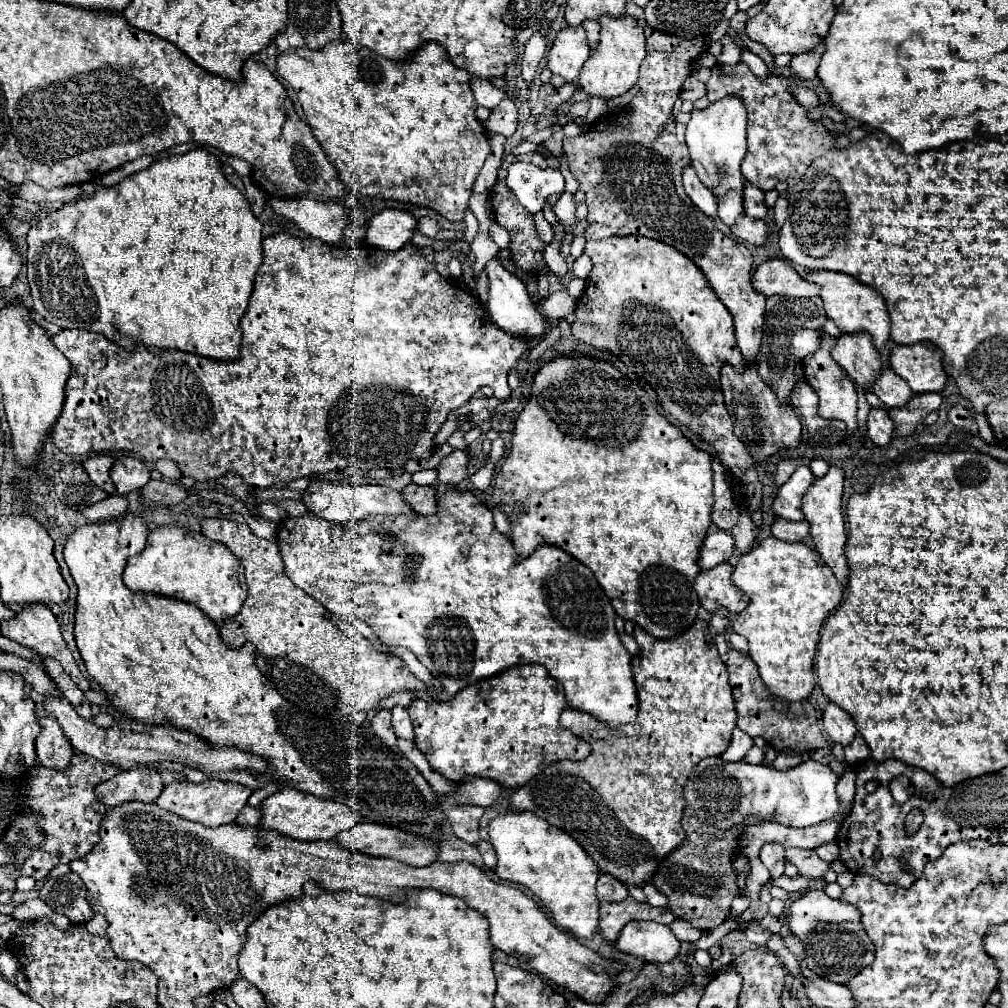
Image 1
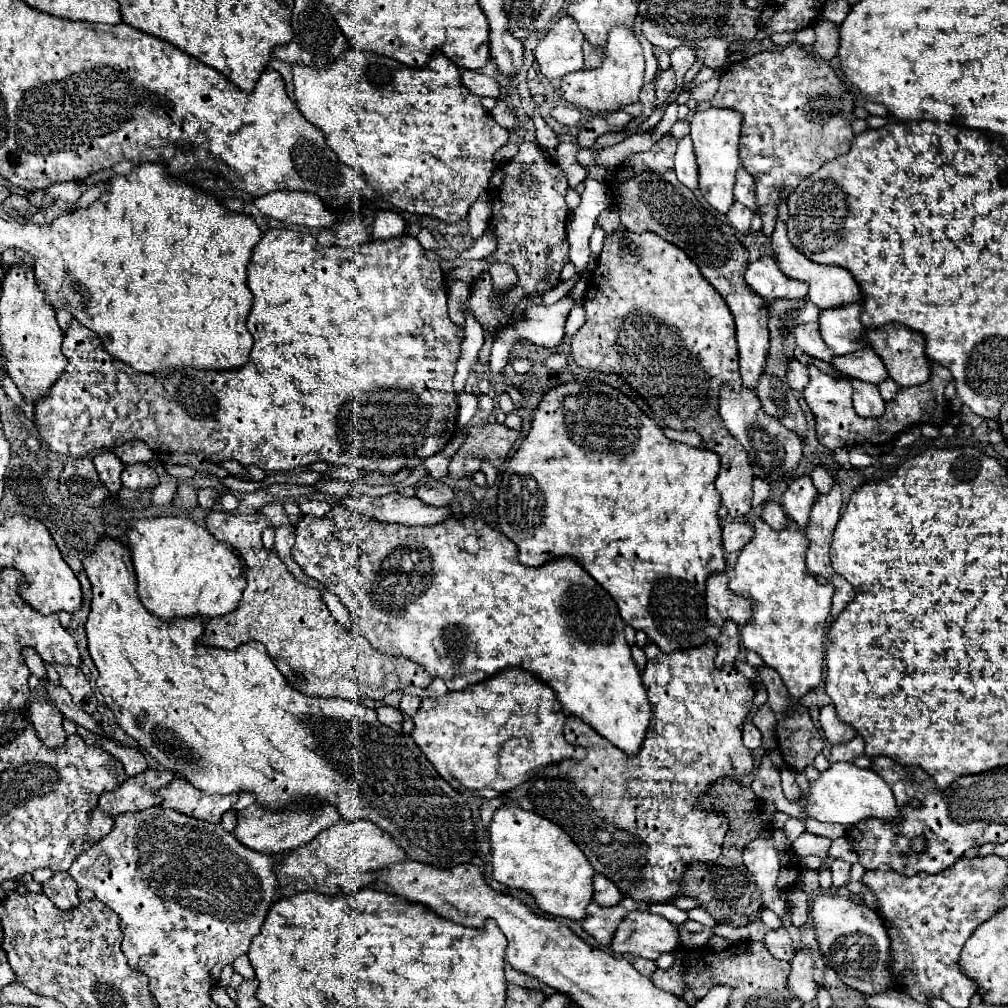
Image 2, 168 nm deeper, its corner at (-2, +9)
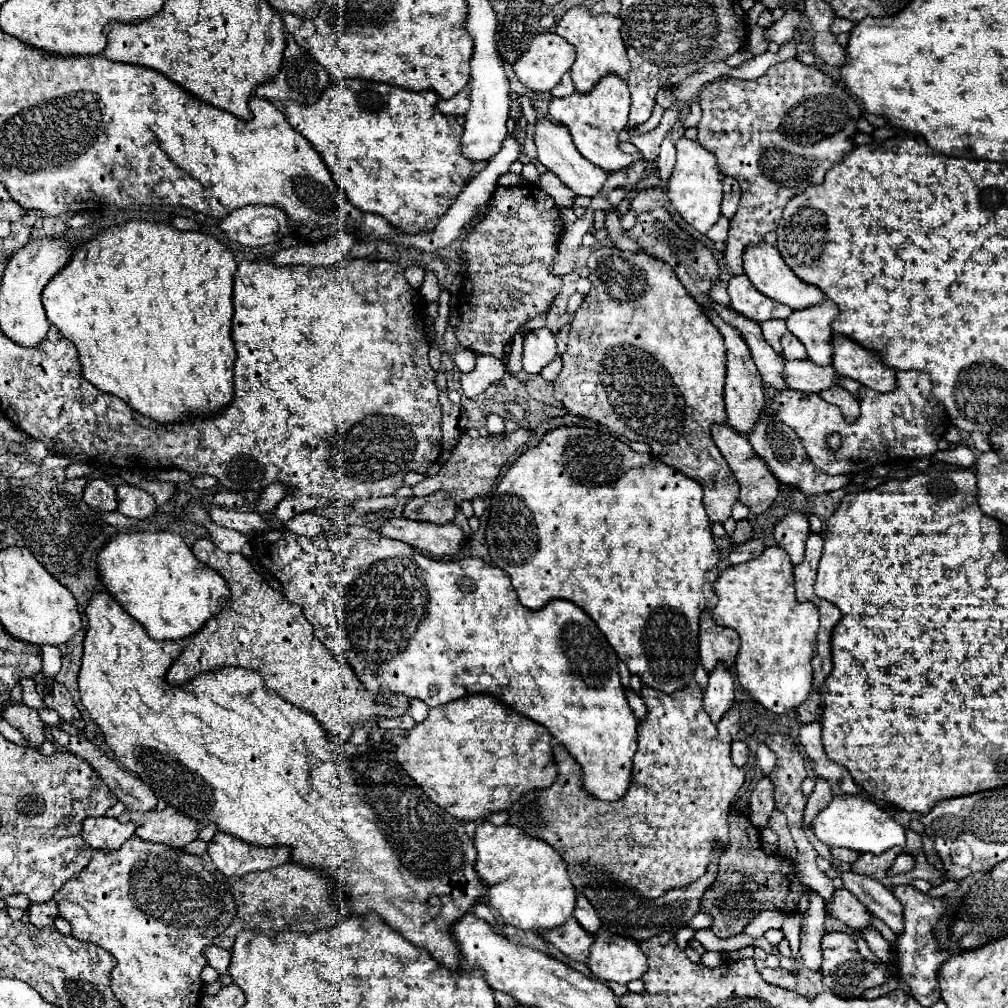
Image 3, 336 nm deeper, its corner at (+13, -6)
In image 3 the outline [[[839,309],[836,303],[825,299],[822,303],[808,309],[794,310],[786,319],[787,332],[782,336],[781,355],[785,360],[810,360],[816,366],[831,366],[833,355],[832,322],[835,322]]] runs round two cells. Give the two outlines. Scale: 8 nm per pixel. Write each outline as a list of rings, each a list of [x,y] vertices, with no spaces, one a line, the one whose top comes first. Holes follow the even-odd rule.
[[[825,299],[808,309],[794,310],[786,319],[787,332],[792,333],[808,355],[808,360],[816,366],[831,366],[833,355],[832,322],[835,322],[839,309],[836,303]]]
[[[786,332],[781,340],[781,355],[785,360],[806,360],[808,359],[804,345],[792,333]]]

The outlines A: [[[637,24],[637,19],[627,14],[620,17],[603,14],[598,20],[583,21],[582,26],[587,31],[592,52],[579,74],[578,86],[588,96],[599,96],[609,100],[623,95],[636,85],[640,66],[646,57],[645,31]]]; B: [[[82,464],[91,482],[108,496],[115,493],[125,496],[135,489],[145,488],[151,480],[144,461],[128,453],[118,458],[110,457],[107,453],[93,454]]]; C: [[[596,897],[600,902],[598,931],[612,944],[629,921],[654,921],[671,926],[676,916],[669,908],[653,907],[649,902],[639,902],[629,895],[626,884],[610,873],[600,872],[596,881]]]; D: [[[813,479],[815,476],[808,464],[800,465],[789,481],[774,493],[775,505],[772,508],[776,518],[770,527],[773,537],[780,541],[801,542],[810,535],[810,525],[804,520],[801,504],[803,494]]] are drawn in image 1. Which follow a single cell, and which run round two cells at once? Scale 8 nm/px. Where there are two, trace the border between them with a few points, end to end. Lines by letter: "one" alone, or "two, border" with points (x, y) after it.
A: two, border (598, 20), (599, 38), (596, 47), (592, 50)
B: two, border (114, 458), (108, 474), (116, 492)
C: two, border (629, 896), (620, 901), (600, 902)
D: two, border (776, 518), (783, 518), (789, 521), (803, 520)

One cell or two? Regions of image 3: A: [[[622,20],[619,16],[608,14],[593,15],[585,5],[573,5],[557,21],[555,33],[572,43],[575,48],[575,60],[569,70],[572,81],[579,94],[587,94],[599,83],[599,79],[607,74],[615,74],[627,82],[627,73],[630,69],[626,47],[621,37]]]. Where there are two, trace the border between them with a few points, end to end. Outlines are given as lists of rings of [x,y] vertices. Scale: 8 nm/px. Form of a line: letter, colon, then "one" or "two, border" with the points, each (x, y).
A: one

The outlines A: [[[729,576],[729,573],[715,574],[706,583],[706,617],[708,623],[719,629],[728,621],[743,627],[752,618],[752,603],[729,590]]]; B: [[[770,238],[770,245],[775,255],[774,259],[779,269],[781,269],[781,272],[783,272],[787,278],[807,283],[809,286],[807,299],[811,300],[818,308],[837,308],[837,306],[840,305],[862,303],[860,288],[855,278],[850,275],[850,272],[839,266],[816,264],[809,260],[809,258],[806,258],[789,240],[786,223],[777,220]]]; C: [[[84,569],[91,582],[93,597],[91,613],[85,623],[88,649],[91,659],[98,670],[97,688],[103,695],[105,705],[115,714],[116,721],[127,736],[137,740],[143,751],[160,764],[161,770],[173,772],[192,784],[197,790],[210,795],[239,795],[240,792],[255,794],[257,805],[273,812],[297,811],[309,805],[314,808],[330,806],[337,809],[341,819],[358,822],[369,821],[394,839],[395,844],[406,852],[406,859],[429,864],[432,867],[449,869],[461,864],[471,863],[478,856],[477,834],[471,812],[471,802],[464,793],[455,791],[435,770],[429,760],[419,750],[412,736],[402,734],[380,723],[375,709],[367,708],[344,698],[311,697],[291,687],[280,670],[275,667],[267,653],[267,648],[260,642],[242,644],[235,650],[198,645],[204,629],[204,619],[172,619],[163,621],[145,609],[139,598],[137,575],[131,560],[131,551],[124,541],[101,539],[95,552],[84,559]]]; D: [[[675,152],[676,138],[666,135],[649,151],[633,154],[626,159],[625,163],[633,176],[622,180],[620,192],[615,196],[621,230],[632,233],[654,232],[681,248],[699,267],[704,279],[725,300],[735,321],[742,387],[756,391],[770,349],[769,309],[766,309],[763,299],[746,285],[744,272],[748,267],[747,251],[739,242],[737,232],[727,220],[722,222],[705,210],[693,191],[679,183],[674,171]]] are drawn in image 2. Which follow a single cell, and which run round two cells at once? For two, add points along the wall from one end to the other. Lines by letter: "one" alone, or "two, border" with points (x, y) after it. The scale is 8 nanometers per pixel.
A: one
B: one
C: one
D: one

